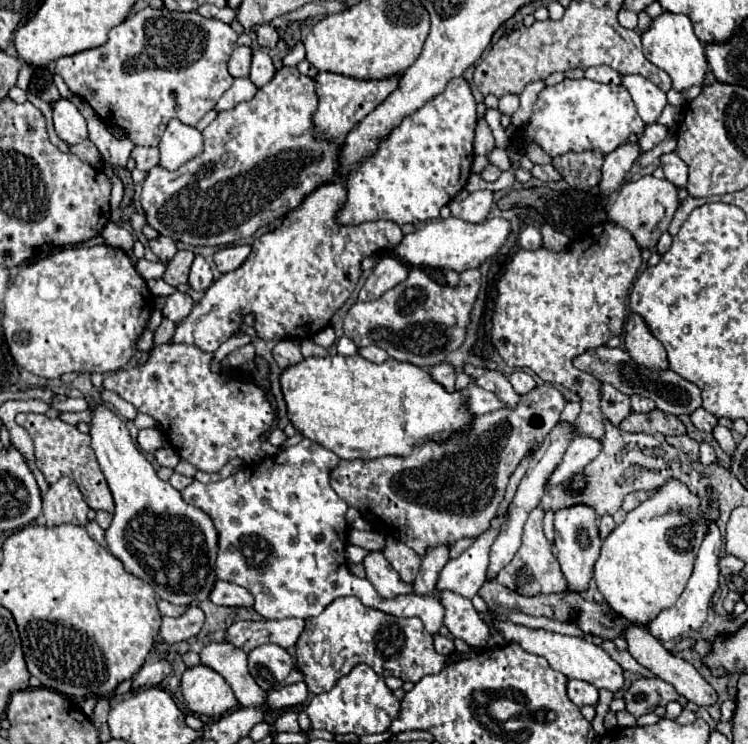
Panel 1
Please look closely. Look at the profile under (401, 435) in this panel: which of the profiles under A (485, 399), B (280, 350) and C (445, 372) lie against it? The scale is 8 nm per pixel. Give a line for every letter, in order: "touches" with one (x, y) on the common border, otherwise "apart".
A: touches (466, 404)
B: touches (293, 365)
C: touches (439, 382)

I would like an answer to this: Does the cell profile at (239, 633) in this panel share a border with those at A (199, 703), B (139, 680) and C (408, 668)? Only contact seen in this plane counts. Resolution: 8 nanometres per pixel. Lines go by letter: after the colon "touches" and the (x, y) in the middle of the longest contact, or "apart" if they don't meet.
A: apart
B: apart
C: touches (301, 633)

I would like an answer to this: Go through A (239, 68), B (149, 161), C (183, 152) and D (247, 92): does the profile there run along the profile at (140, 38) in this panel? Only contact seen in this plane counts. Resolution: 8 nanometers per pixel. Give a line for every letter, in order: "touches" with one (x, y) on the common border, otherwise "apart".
A: touches (227, 64)
B: touches (145, 145)
C: touches (167, 125)
D: touches (223, 93)

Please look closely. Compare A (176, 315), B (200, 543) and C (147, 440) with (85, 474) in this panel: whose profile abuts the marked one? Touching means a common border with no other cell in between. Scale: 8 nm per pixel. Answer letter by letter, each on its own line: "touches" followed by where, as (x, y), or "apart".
A: apart
B: touches (102, 472)
C: apart

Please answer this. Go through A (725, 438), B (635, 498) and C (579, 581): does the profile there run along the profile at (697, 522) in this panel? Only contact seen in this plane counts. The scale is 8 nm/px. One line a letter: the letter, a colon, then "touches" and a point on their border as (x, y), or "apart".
A: apart
B: touches (640, 504)
C: touches (597, 558)

